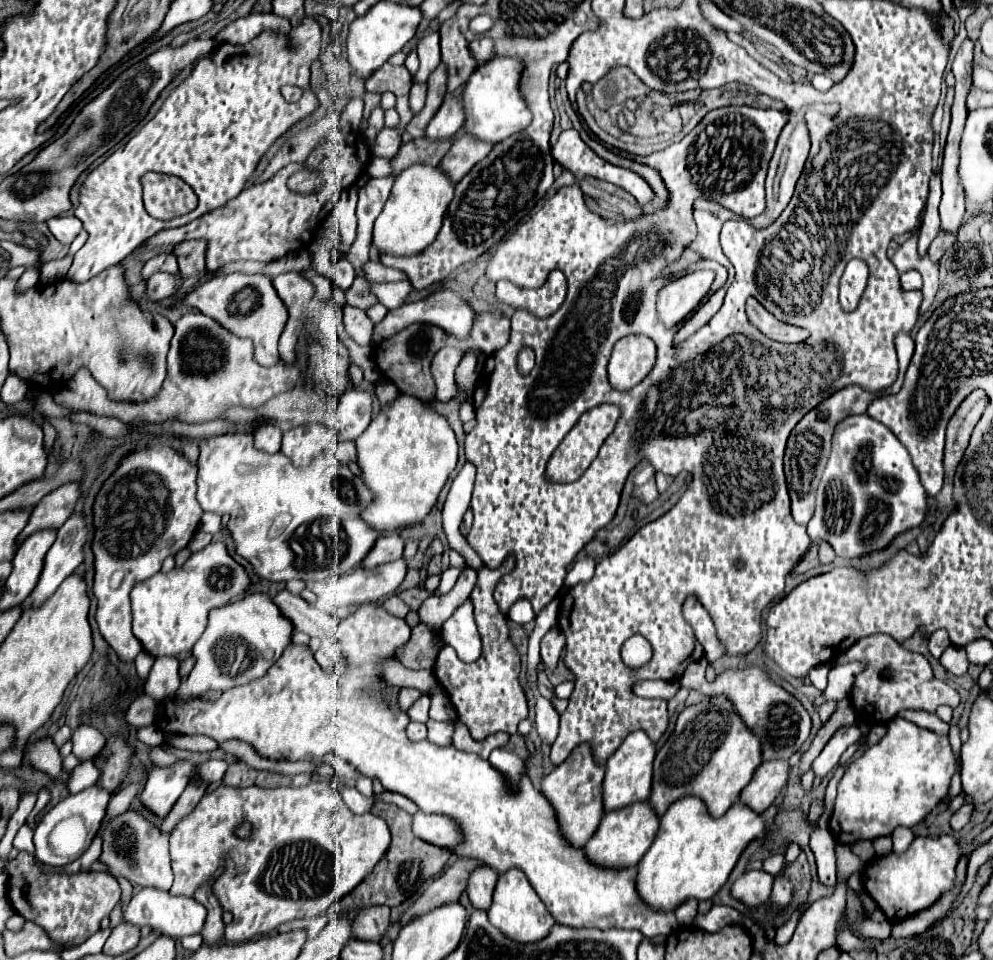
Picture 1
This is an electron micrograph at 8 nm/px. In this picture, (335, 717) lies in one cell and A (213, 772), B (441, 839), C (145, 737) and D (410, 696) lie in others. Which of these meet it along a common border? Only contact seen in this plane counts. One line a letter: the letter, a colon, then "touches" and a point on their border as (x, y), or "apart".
A: apart
B: touches (449, 817)
C: touches (159, 729)
D: touches (400, 707)

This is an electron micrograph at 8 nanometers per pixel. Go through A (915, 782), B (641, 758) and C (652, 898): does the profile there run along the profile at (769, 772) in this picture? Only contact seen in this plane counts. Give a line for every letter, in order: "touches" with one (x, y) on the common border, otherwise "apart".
A: apart
B: apart
C: touches (749, 807)

